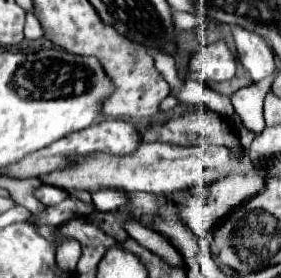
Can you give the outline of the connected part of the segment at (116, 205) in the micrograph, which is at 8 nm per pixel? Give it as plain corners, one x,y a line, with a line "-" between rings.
96,191
92,193
92,203
96,207
96,211
118,211
122,205
126,205
128,201
128,193
122,191

